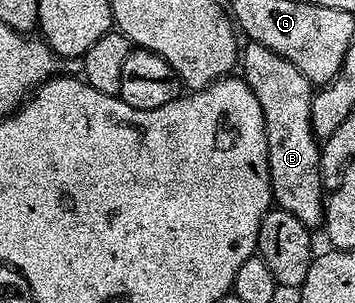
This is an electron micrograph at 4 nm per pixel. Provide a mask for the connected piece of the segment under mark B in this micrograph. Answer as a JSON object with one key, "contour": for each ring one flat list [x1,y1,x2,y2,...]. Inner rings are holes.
{"contour":[[248,42,241,51,241,77,253,89,265,117,267,156,271,197,280,211,293,213,297,221,315,229,323,222,325,188,319,168,320,140,311,130,311,97,313,84,281,53,265,49,265,45]]}

